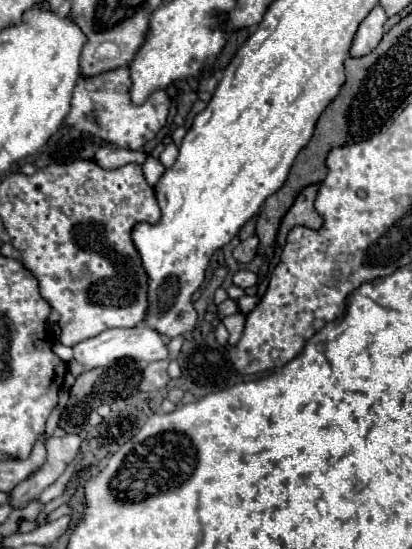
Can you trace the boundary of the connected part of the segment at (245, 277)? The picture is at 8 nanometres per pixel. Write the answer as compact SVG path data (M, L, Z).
M238 271L238 273L234 275L234 285L242 287L242 289L252 287L254 283L256 283L256 273L252 273L252 271Z

